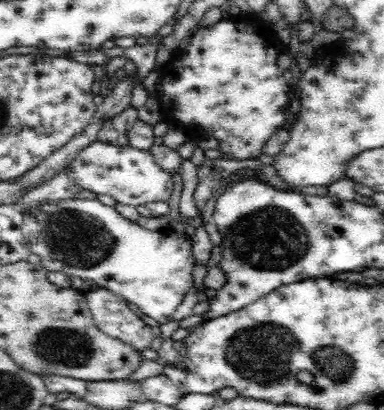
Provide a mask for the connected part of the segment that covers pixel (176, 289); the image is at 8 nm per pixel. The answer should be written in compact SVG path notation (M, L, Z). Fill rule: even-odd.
M43 200L34 208L27 208L22 214L21 227L26 241L29 241L31 253L39 256L40 265L45 272L62 272L69 278L93 280L98 287L109 289L121 295L126 302L135 305L147 317L157 319L159 323L172 320L173 313L188 291L194 288L193 270L195 259L192 255L192 237L179 235L172 229L154 233L146 231L138 222L129 222L121 218L114 207L104 206L98 200Z

